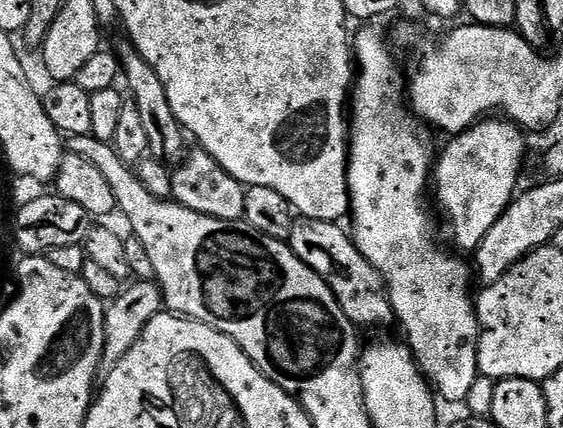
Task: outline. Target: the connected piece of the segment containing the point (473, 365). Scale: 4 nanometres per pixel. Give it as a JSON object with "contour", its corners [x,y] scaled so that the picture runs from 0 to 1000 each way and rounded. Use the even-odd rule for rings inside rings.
{"contour":[[[647,56],[639,72],[629,79],[629,145],[636,157],[636,171],[629,182],[629,208],[622,220],[622,329],[618,332],[618,486],[622,493],[622,554],[632,568],[632,577],[657,607],[657,617],[675,638],[682,652],[682,675],[687,680],[689,701],[696,713],[696,731],[705,755],[718,759],[721,806],[732,820],[741,855],[746,857],[755,886],[771,904],[773,918],[783,932],[796,939],[829,942],[831,918],[849,879],[849,841],[845,839],[845,799],[853,790],[853,750],[845,743],[845,717],[840,689],[831,689],[831,640],[835,650],[835,621],[822,612],[808,591],[794,593],[785,577],[774,568],[774,556],[767,549],[767,519],[760,512],[760,491],[753,484],[753,451],[762,451],[764,418],[771,407],[771,371],[778,360],[778,341],[767,334],[769,306],[748,278],[732,264],[721,245],[721,182],[710,175],[710,154],[703,147],[703,136],[696,129],[696,117],[689,110],[689,98],[682,91],[682,79],[673,70],[673,58]]]}

